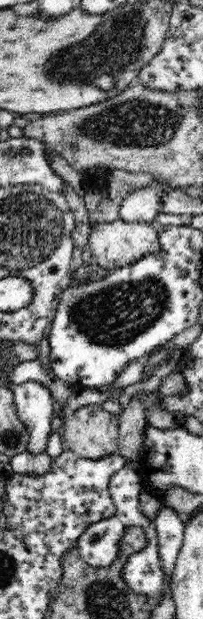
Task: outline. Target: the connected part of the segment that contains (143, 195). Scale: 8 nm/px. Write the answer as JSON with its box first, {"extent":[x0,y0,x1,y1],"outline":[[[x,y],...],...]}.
{"extent":[120,182,173,222],"outline":[[[153,182],[141,190],[131,192],[120,207],[120,218],[125,222],[149,222],[159,216],[164,193],[173,188],[164,182]]]}

